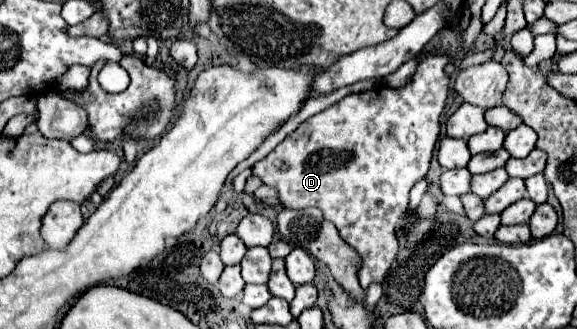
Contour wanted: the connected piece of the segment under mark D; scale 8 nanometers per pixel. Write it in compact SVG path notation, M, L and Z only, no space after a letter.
M427 56L419 62L413 80L403 88L375 86L367 92L349 94L327 110L311 116L299 128L289 134L273 152L253 164L253 174L263 180L265 186L277 190L277 198L285 208L321 208L323 216L333 222L341 238L353 246L363 264L359 270L359 282L369 288L373 282L383 282L389 266L397 254L395 226L409 204L409 190L425 178L433 156L435 142L441 130L441 112L449 92L449 76L443 68L451 56Z

